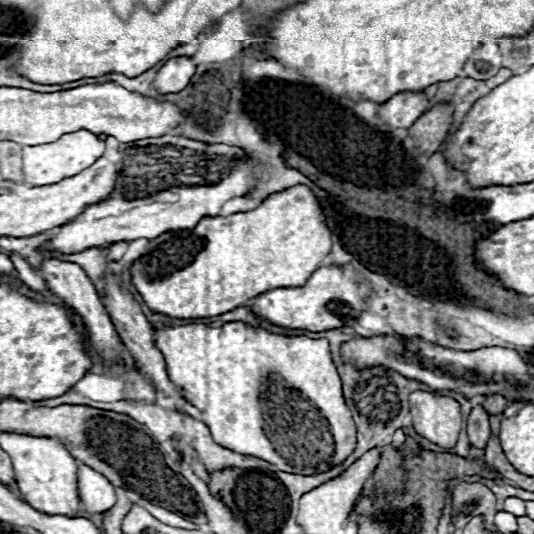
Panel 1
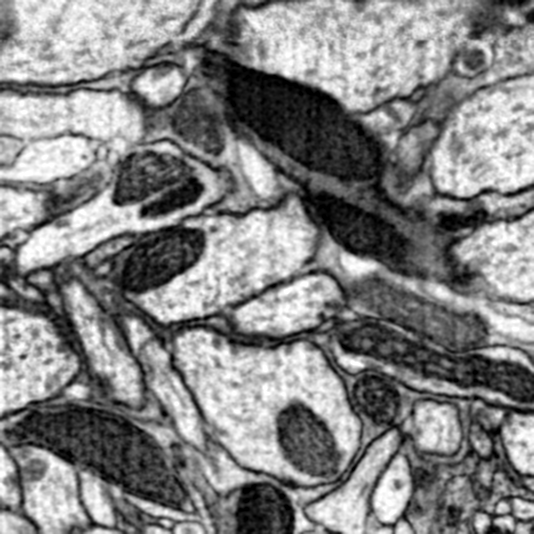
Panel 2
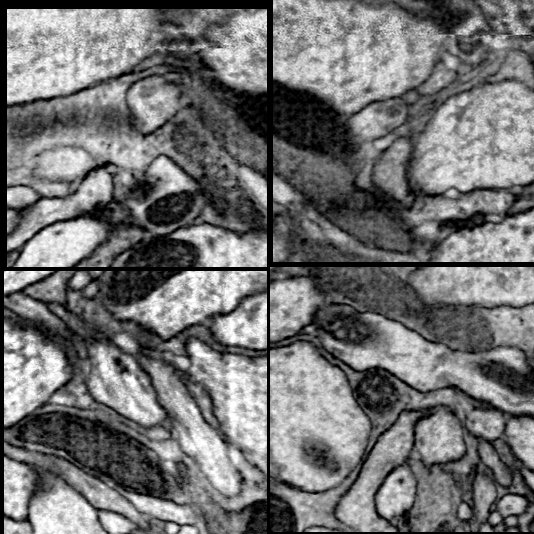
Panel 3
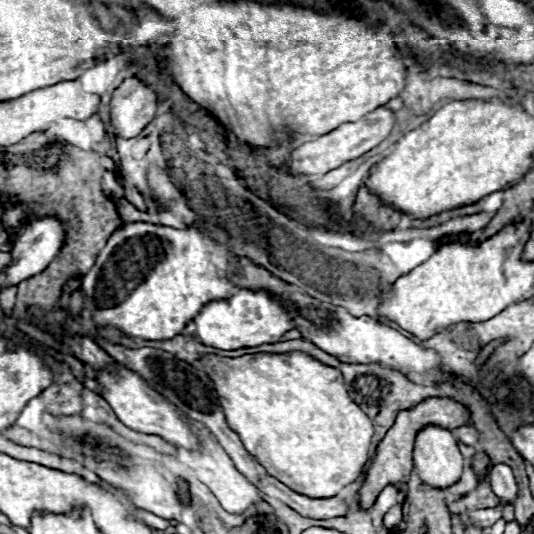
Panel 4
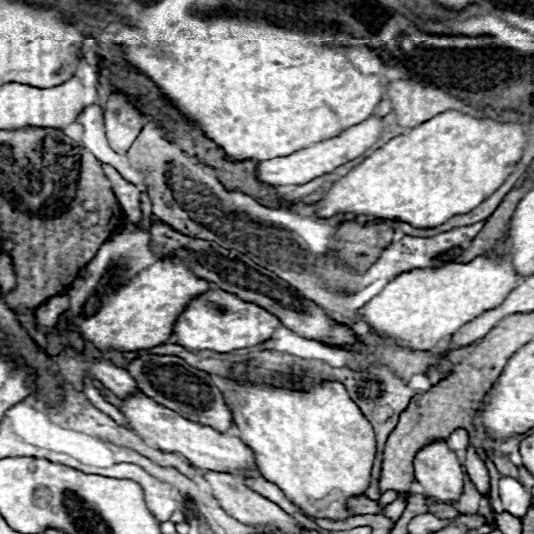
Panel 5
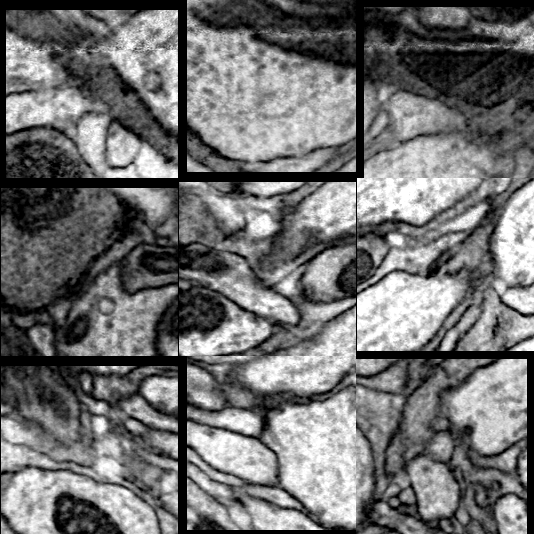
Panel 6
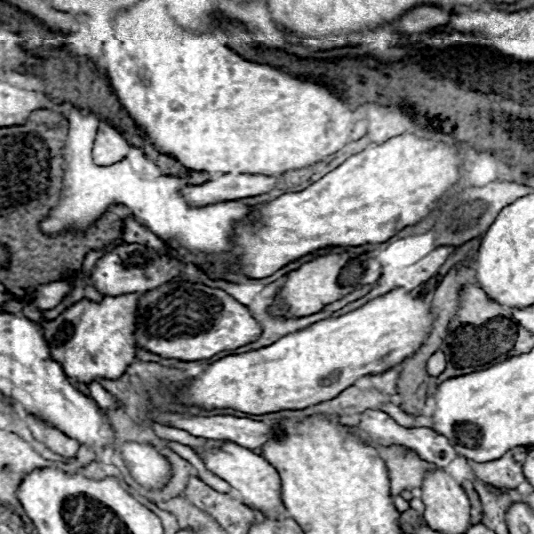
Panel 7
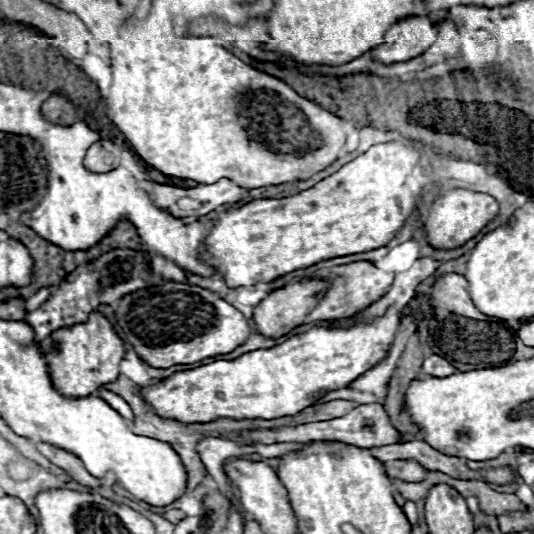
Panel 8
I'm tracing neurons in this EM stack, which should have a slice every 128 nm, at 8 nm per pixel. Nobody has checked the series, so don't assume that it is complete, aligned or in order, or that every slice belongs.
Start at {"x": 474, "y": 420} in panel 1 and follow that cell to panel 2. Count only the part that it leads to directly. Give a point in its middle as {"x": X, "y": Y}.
{"x": 481, "y": 441}

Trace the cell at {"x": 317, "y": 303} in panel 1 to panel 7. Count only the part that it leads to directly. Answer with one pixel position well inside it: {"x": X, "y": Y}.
{"x": 179, "y": 321}

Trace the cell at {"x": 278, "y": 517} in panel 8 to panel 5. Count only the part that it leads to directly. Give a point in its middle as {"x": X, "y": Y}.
{"x": 225, "y": 453}

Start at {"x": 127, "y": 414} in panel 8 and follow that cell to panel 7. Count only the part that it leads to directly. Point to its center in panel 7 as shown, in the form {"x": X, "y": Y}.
{"x": 105, "y": 401}

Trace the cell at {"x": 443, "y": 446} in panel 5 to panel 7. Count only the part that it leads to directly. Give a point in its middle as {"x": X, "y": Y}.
{"x": 447, "y": 508}

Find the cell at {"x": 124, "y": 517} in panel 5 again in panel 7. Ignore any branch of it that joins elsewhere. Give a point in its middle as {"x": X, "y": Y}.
{"x": 95, "y": 526}

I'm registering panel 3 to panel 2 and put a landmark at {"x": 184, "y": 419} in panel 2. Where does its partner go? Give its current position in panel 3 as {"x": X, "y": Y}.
{"x": 187, "y": 423}

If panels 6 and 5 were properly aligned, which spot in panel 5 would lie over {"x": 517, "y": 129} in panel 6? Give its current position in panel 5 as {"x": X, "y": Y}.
{"x": 509, "y": 123}

